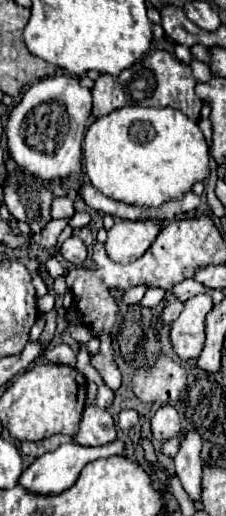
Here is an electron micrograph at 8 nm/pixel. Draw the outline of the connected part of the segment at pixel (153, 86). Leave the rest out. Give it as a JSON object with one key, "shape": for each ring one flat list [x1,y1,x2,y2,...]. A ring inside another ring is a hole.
{"shape":[[152,50,148,56,144,56,130,68,122,70,118,76,100,74,100,78,96,80,92,88,92,96,94,96,92,114,106,116,112,110,124,108,124,106,156,106,156,108,170,106,170,108,184,112,190,120,196,122,200,118,202,100,196,96,194,86,196,86,196,80,188,64,180,62,168,50]]}

